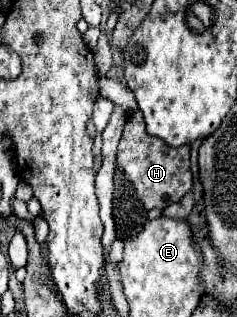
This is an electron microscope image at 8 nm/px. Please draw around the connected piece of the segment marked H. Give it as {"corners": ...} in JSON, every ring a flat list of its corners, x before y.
{"corners":[[135,111,123,129,119,141,117,163,123,167,123,173,135,183,139,199,147,209,165,209,171,203,181,201,193,187,193,173,189,167,189,147,169,147,161,139,151,137,145,131,145,121,139,111]]}

